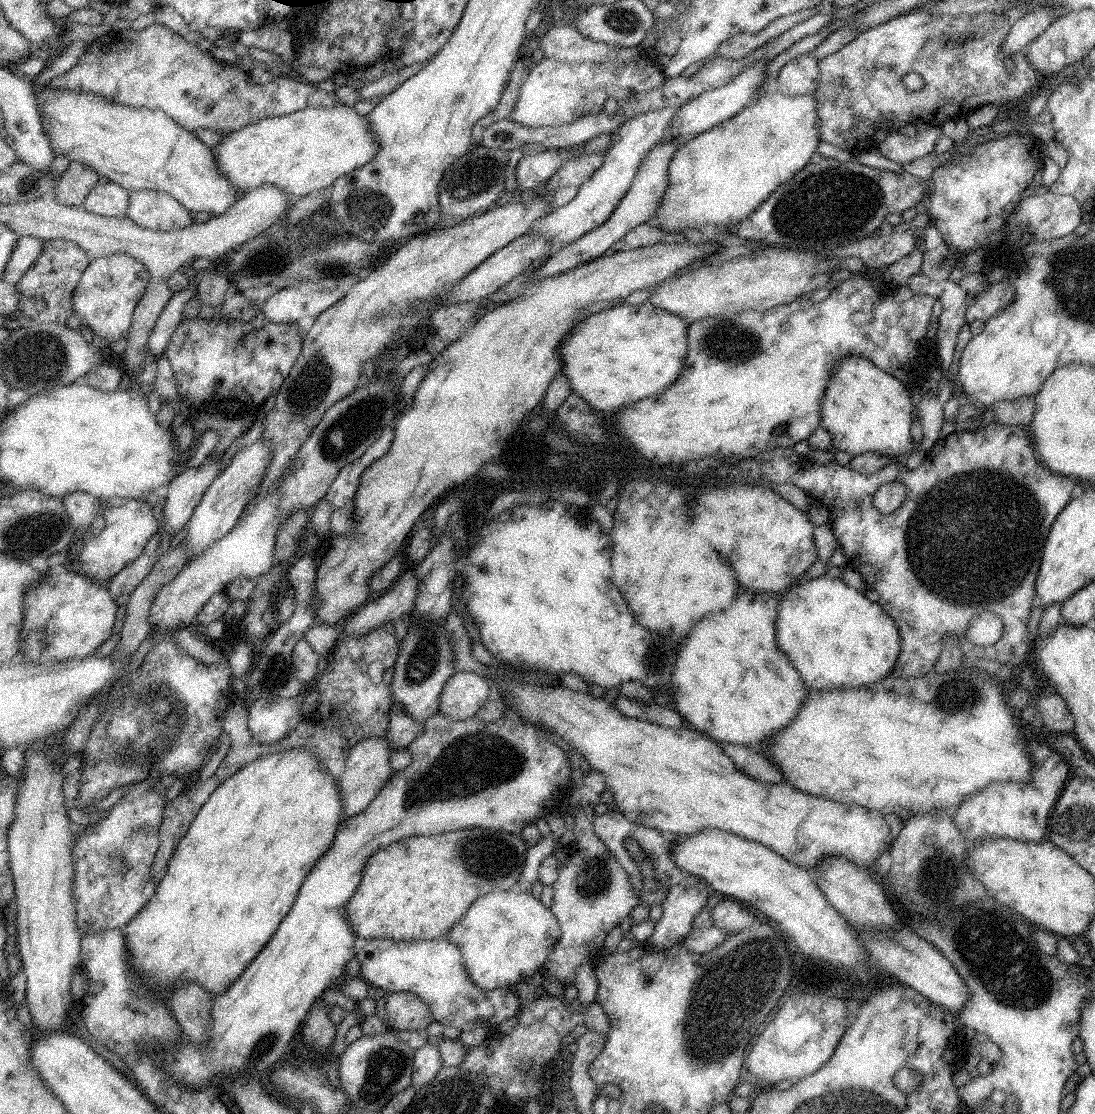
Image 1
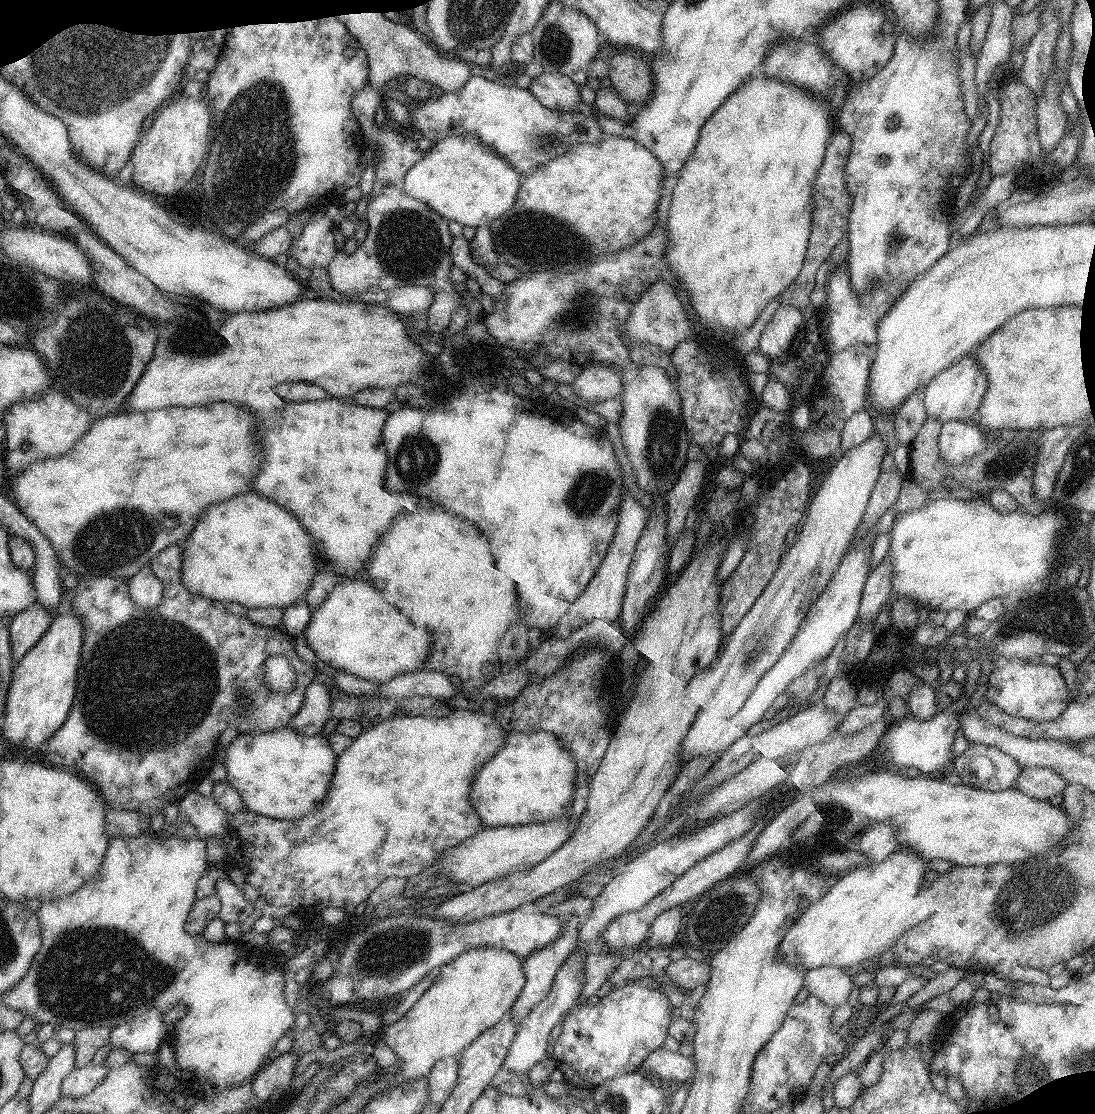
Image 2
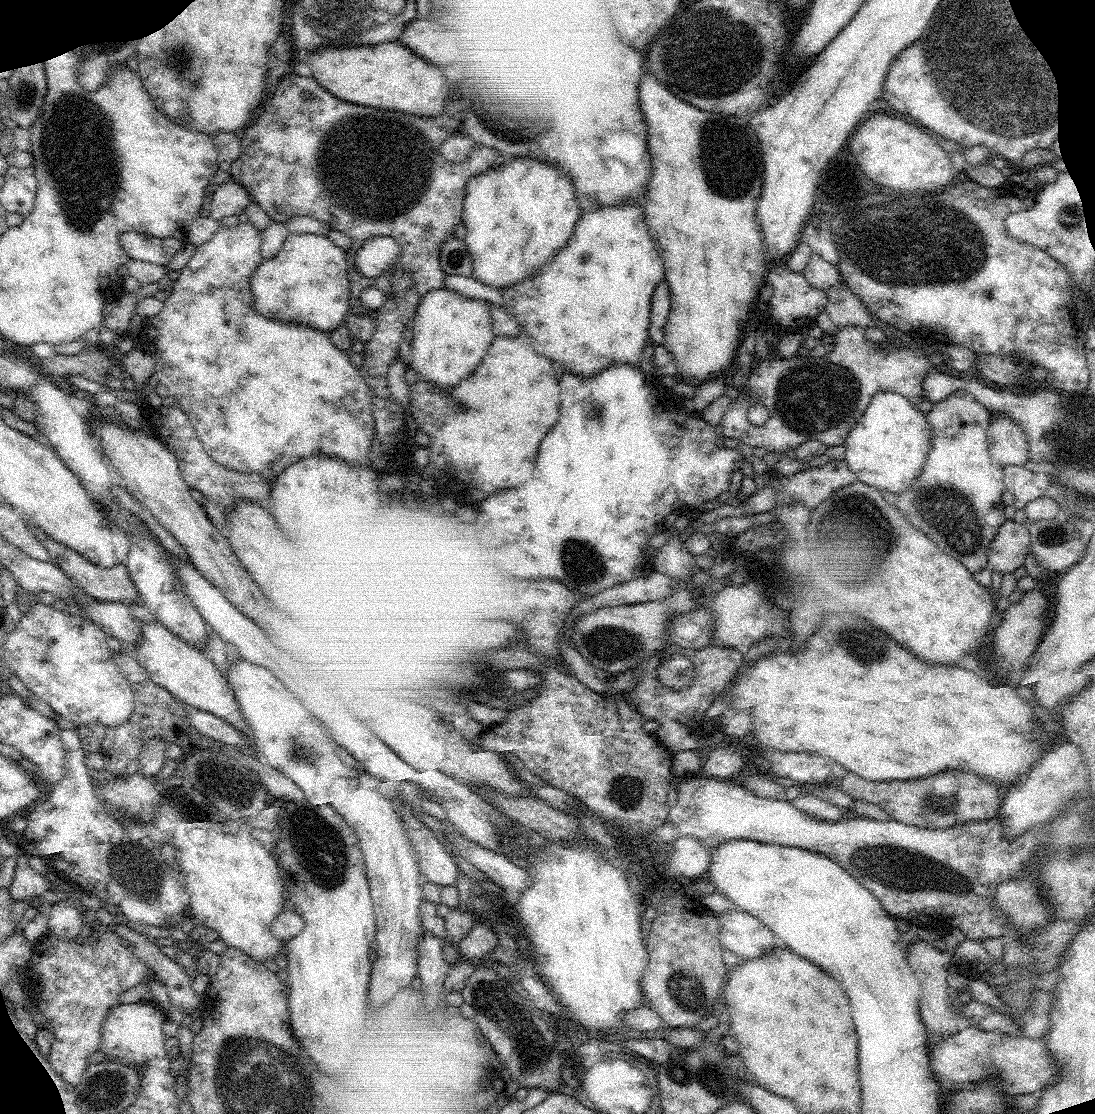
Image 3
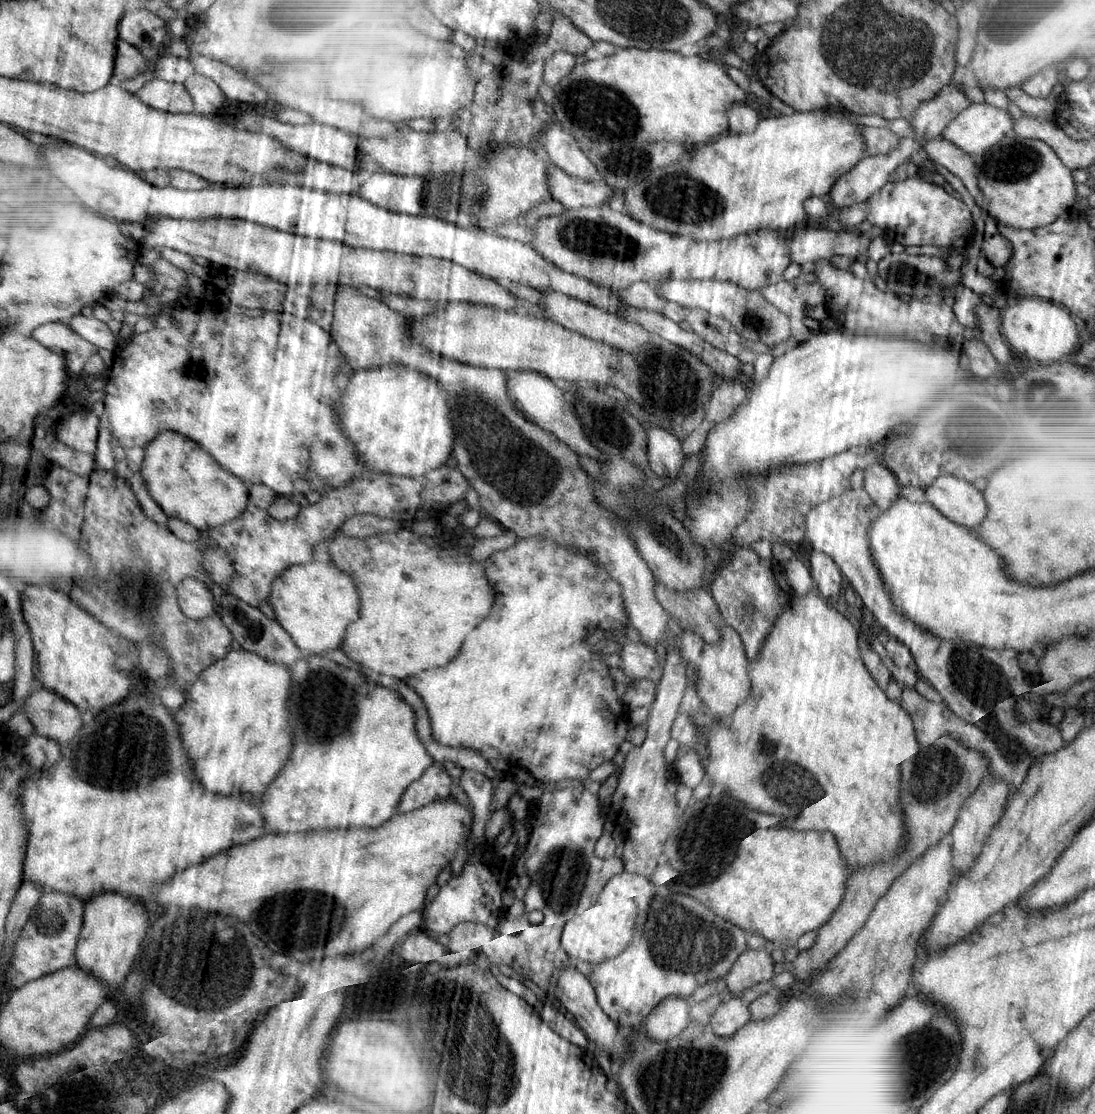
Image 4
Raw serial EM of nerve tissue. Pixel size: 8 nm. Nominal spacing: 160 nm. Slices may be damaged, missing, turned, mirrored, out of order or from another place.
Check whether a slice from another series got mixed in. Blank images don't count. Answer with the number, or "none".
none

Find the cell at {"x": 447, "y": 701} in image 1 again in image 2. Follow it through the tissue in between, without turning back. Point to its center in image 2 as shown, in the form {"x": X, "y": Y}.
{"x": 602, "y": 382}

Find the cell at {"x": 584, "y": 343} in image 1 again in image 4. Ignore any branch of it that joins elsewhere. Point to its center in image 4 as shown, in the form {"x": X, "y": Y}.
{"x": 399, "y": 420}

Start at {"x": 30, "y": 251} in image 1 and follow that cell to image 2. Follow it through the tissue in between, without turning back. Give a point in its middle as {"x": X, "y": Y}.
{"x": 1081, "y": 720}

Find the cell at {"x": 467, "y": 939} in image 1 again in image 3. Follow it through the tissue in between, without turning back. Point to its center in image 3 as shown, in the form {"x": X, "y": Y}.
{"x": 888, "y": 450}

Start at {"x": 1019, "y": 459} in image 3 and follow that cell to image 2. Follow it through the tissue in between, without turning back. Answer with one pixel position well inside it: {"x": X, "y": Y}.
{"x": 393, "y": 48}

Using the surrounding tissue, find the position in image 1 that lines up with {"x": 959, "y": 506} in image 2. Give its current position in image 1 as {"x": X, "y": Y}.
{"x": 125, "y": 495}

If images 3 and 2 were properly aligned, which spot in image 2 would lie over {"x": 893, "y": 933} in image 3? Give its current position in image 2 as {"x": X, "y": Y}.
{"x": 951, "y": 257}

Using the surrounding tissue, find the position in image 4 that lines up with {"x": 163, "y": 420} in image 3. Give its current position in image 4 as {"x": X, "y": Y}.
{"x": 246, "y": 290}

